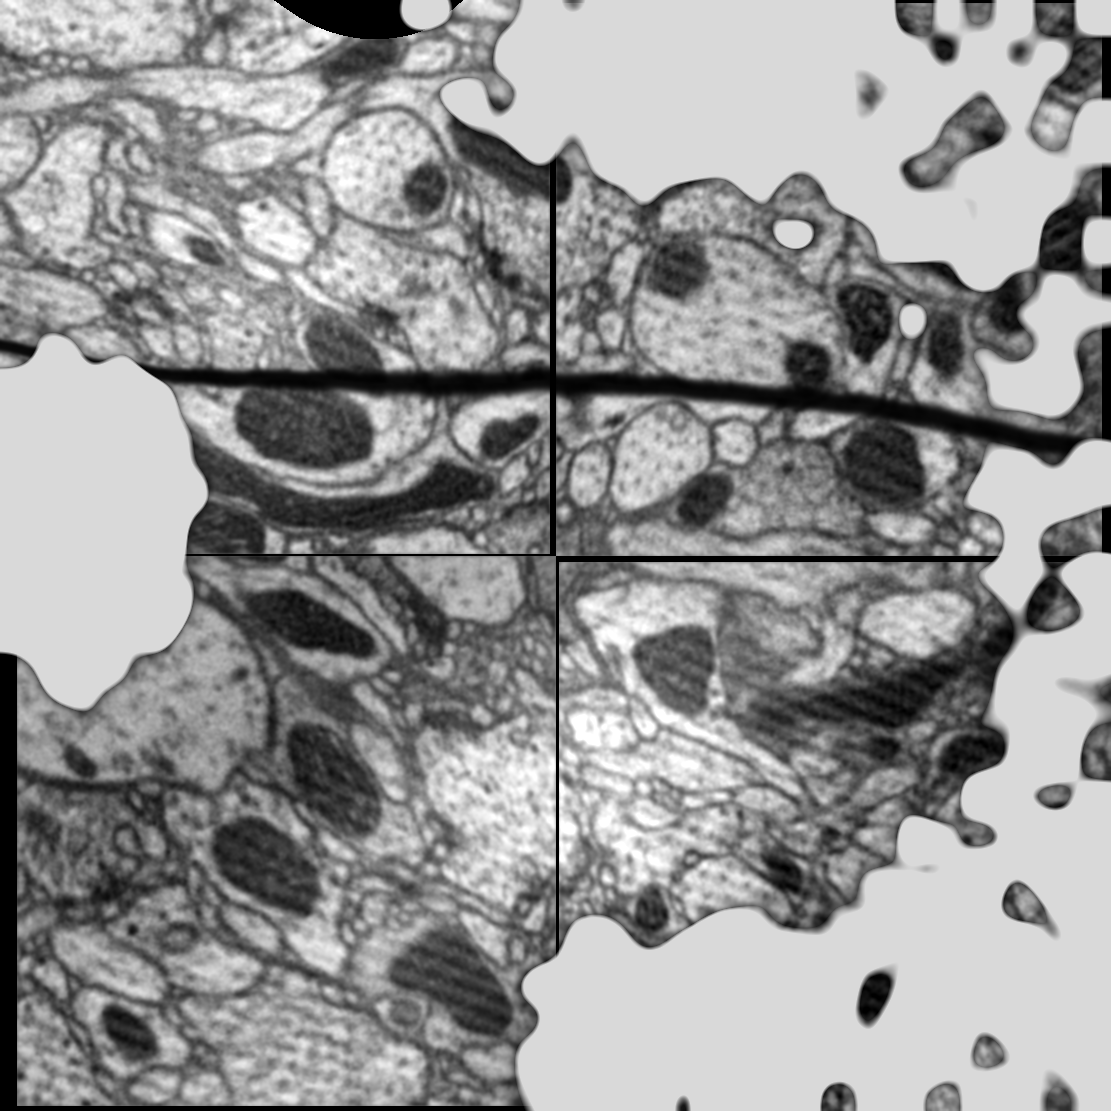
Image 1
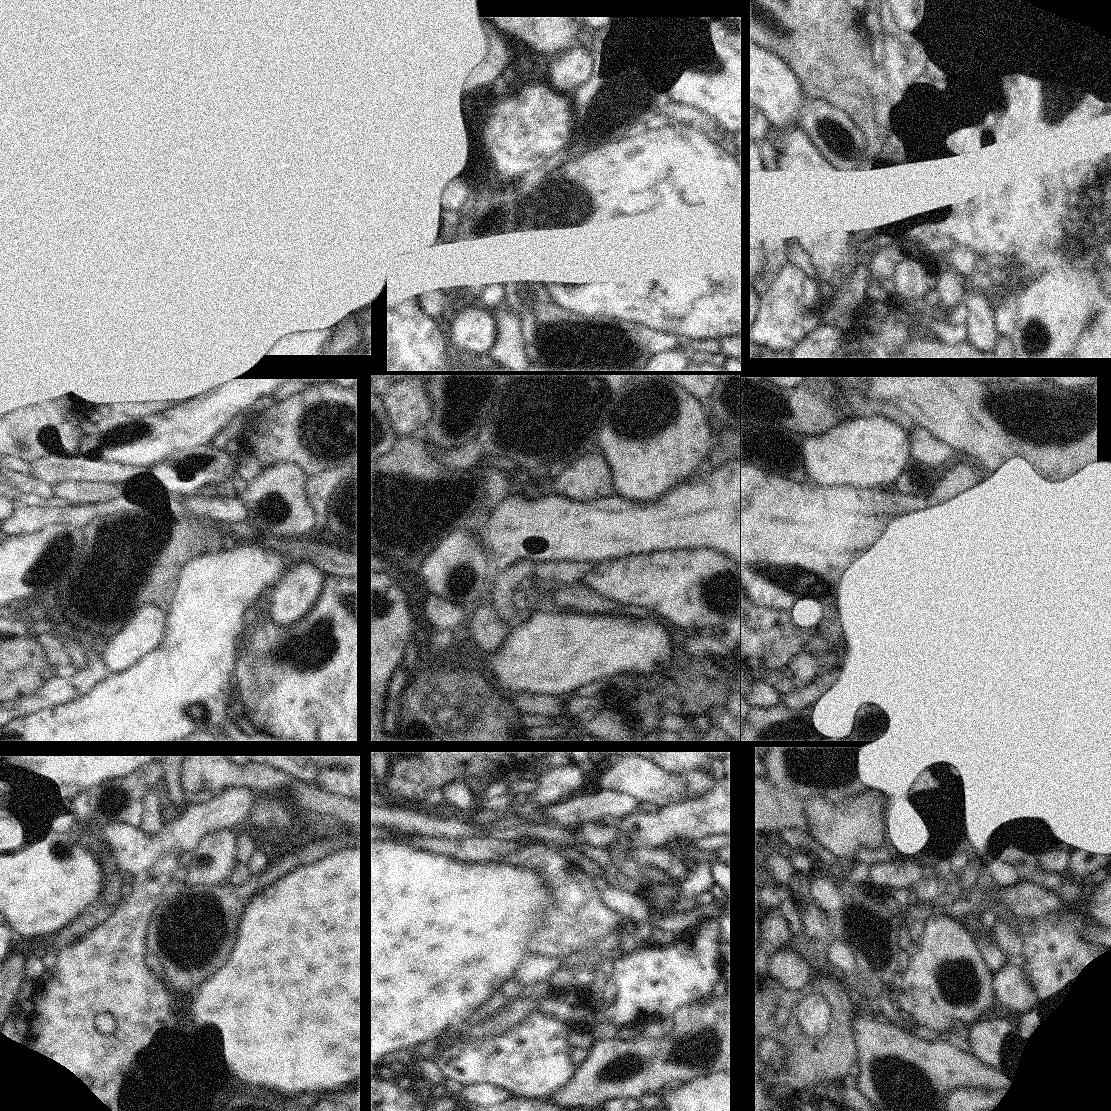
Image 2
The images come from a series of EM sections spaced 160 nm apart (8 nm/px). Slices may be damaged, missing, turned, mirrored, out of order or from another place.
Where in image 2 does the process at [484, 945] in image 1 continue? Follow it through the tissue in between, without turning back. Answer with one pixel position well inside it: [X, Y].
[791, 969]

